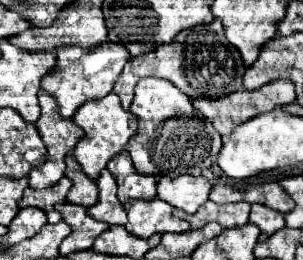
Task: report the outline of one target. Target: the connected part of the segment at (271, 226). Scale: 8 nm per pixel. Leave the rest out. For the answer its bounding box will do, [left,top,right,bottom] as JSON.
[249,205,285,241]

